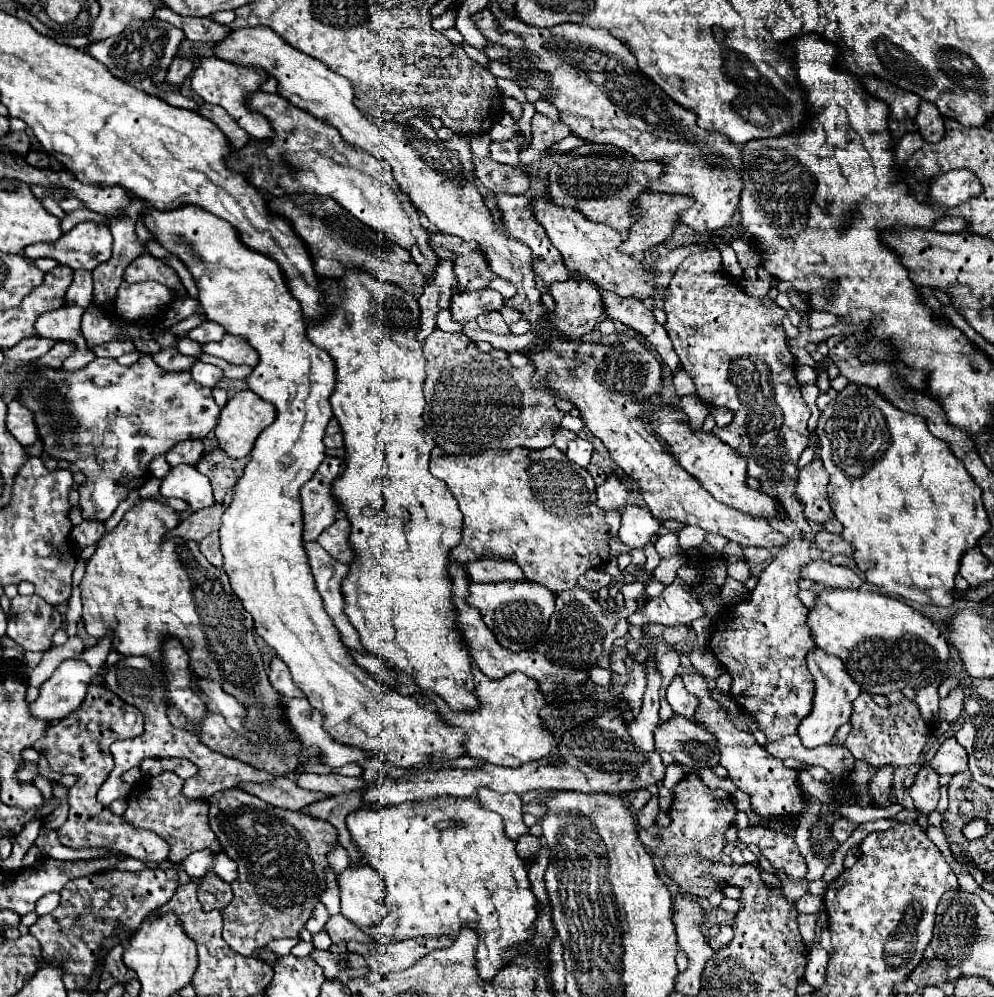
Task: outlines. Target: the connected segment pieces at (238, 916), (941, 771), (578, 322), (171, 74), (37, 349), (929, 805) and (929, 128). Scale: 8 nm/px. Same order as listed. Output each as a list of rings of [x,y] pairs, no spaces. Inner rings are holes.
[[[234,787],[220,791],[208,799],[210,803],[210,827],[216,831],[224,853],[238,863],[238,879],[232,883],[234,897],[230,907],[222,911],[224,931],[222,939],[240,955],[254,955],[266,943],[282,937],[298,937],[306,921],[312,915],[314,905],[326,891],[326,855],[338,845],[336,829],[322,819],[316,819],[300,811],[282,811],[262,803],[262,799]]]
[[[950,737],[938,747],[938,751],[932,757],[932,761],[928,763],[928,767],[932,767],[938,775],[954,775],[954,773],[966,771],[968,769],[966,749],[962,745],[958,745],[958,741],[954,737]]]
[[[580,279],[580,281],[564,281],[564,283],[552,283],[550,285],[550,295],[556,303],[556,309],[546,313],[540,323],[542,325],[550,325],[550,329],[556,329],[562,337],[574,341],[574,339],[580,339],[582,335],[590,333],[596,323],[602,319],[602,301],[600,301],[600,291],[598,287],[594,287],[594,283],[586,281],[586,279]]]
[[[176,57],[168,69],[168,75],[166,75],[166,81],[170,85],[182,85],[182,81],[188,77],[188,73],[192,71],[194,67],[194,59],[192,57]]]
[[[26,339],[26,343],[20,343],[18,347],[12,347],[12,351],[4,351],[4,355],[12,361],[32,361],[42,357],[52,349],[56,339]]]
[[[922,767],[916,775],[916,783],[910,787],[910,797],[914,799],[914,807],[924,813],[930,815],[936,805],[938,805],[938,775],[934,775],[934,771],[930,771],[928,767]]]
[[[922,101],[920,103],[920,111],[916,115],[916,125],[918,125],[918,133],[924,137],[924,141],[928,143],[936,143],[944,137],[944,121],[938,115],[938,109],[932,107],[932,103]]]

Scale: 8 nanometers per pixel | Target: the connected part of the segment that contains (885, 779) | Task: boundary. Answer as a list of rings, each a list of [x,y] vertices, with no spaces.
[[[880,767],[876,775],[868,783],[869,795],[877,807],[886,807],[890,803],[890,793],[894,787],[894,769],[892,767]]]

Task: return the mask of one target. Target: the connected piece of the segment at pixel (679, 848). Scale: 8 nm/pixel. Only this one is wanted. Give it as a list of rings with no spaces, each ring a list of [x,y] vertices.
[[[686,775],[676,787],[674,787],[674,799],[670,805],[670,817],[672,823],[668,827],[648,827],[640,829],[638,837],[640,841],[658,857],[664,857],[668,853],[698,853],[710,861],[720,861],[722,849],[726,845],[724,833],[728,827],[732,827],[736,815],[736,807],[732,801],[732,795],[724,789],[708,789],[698,775]]]

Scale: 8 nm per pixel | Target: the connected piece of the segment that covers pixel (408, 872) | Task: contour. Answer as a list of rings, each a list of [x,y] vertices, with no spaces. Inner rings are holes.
[[[434,799],[434,801],[426,801],[426,803],[402,803],[398,807],[384,807],[380,811],[372,809],[370,803],[366,803],[360,811],[356,811],[354,815],[350,815],[346,819],[346,825],[348,825],[348,831],[356,843],[356,847],[360,849],[360,853],[364,855],[366,863],[372,865],[374,869],[380,871],[380,875],[384,877],[384,883],[386,883],[386,907],[388,907],[388,915],[384,917],[382,921],[382,933],[386,935],[394,935],[396,939],[404,941],[404,939],[416,939],[416,937],[424,937],[424,939],[438,939],[438,937],[450,937],[450,939],[456,939],[458,937],[458,931],[462,931],[464,927],[472,929],[476,935],[478,935],[478,945],[476,945],[476,969],[478,969],[478,977],[482,981],[494,981],[496,973],[506,967],[506,963],[510,963],[512,959],[516,959],[518,955],[540,955],[540,953],[546,953],[544,949],[536,949],[530,945],[530,939],[534,935],[534,927],[536,927],[536,919],[538,919],[538,899],[536,895],[530,891],[530,881],[528,881],[528,871],[526,871],[526,865],[524,861],[520,859],[518,851],[516,851],[516,843],[512,839],[506,837],[504,833],[504,825],[502,825],[502,819],[500,815],[492,813],[492,811],[486,811],[484,807],[478,807],[476,799]],[[442,819],[458,819],[462,823],[462,827],[454,827],[454,829],[444,829],[444,831],[438,831],[434,825]]]

